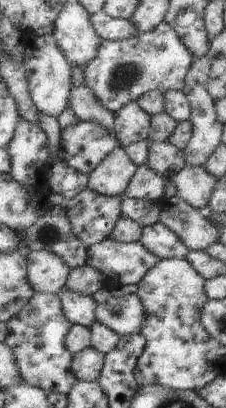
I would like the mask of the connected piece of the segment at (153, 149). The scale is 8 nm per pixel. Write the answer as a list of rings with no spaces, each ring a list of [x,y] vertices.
[[[148,139],[147,163],[158,175],[168,179],[187,166],[183,150],[169,141],[158,143],[152,139]]]

